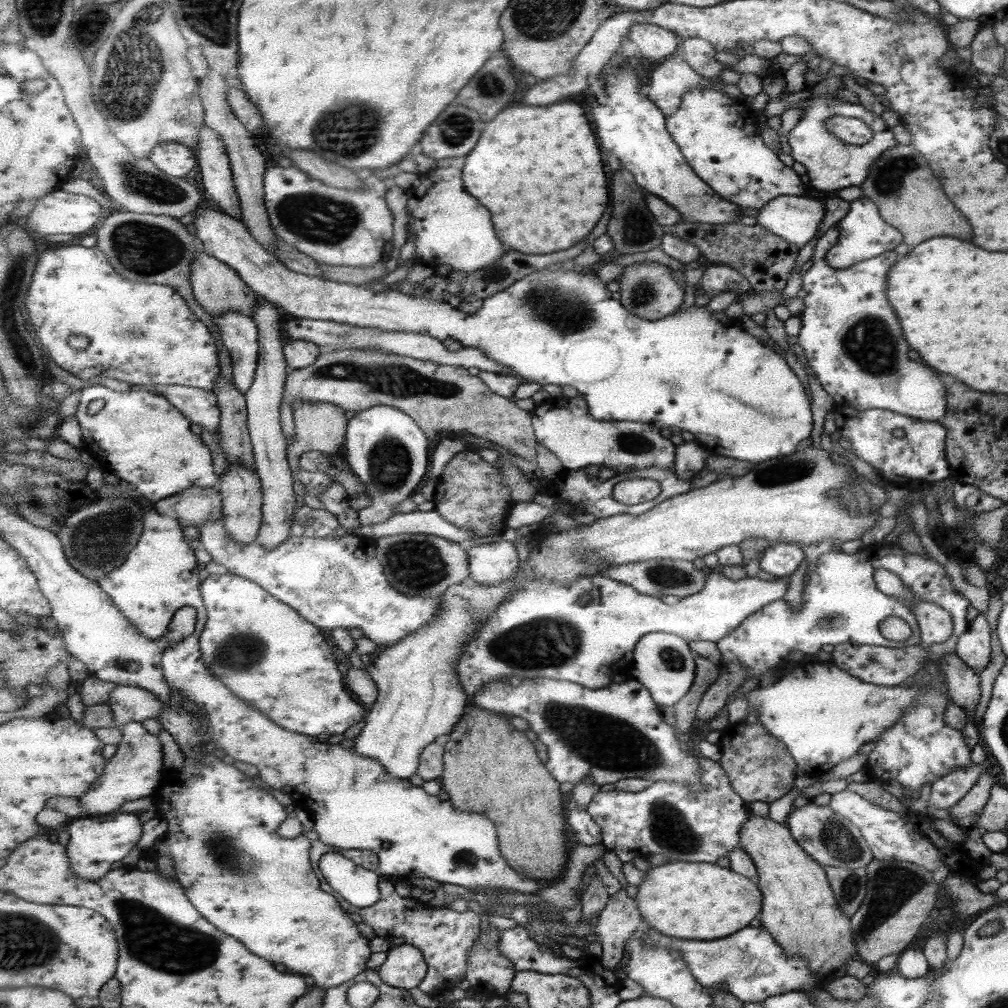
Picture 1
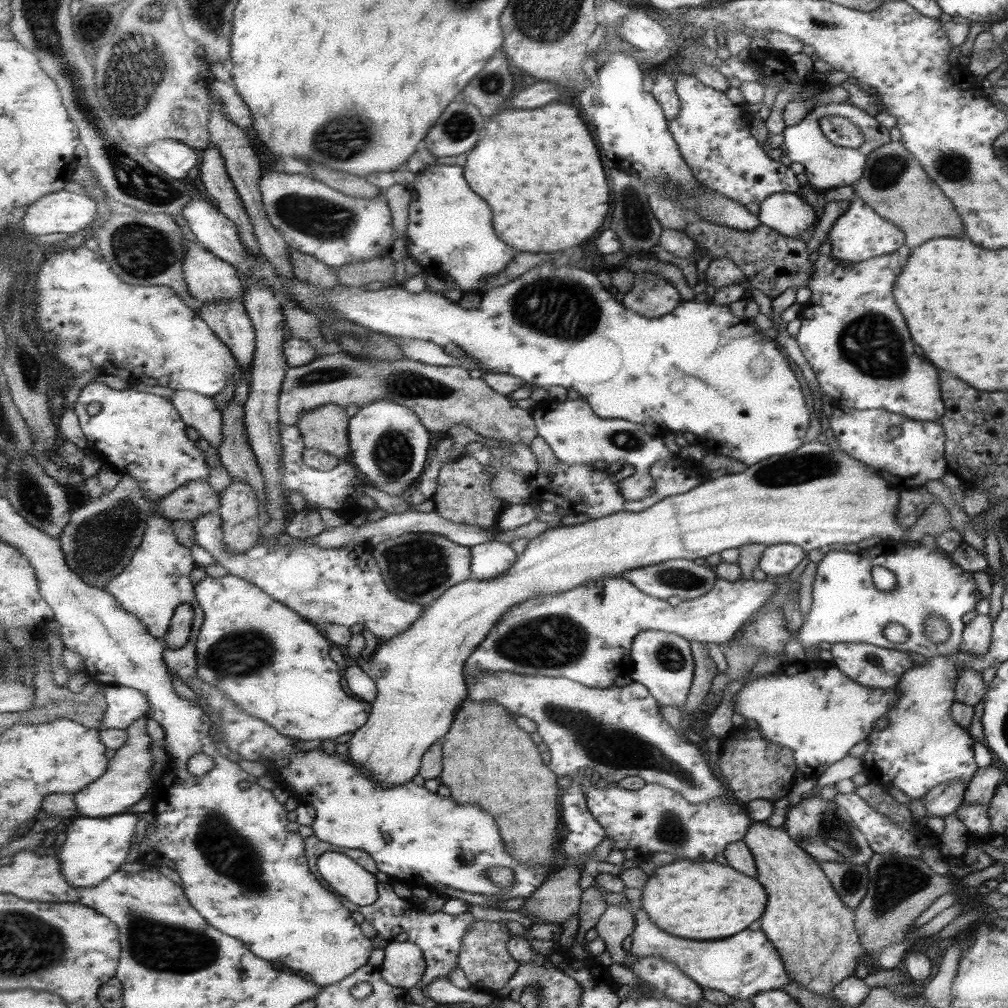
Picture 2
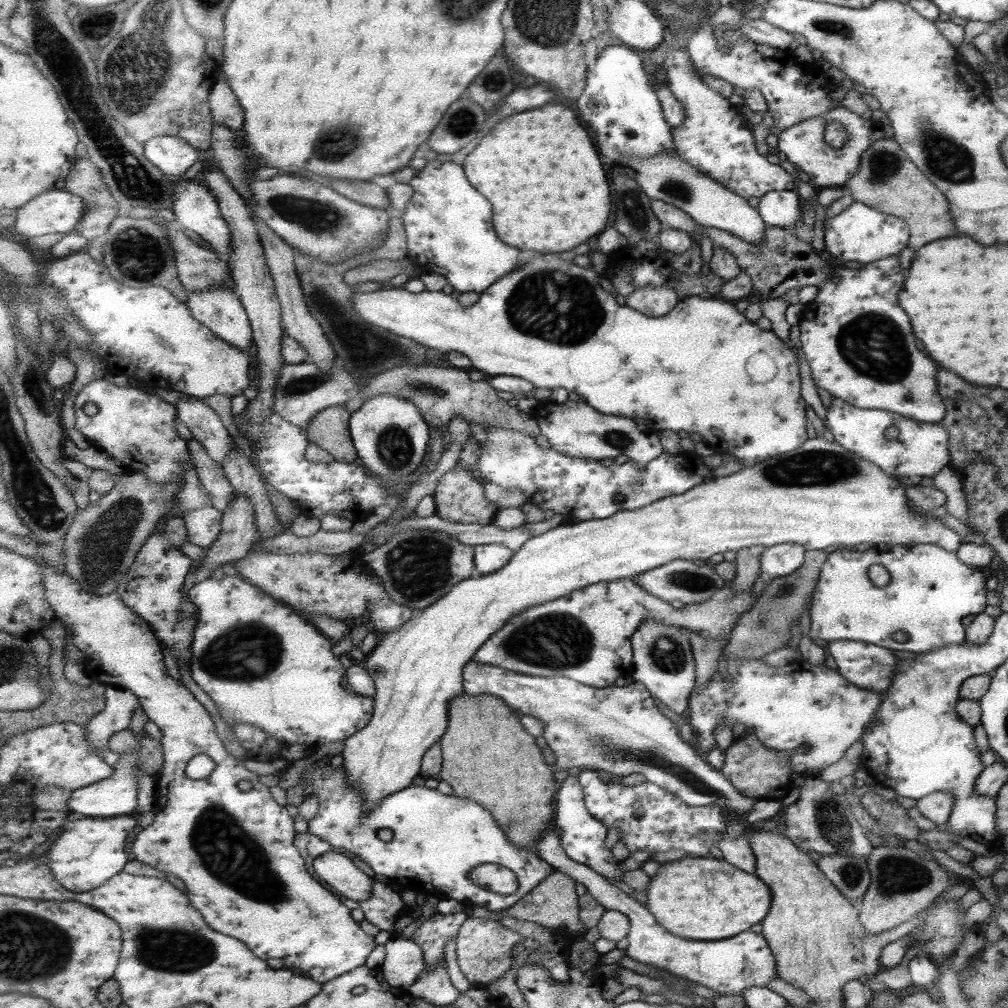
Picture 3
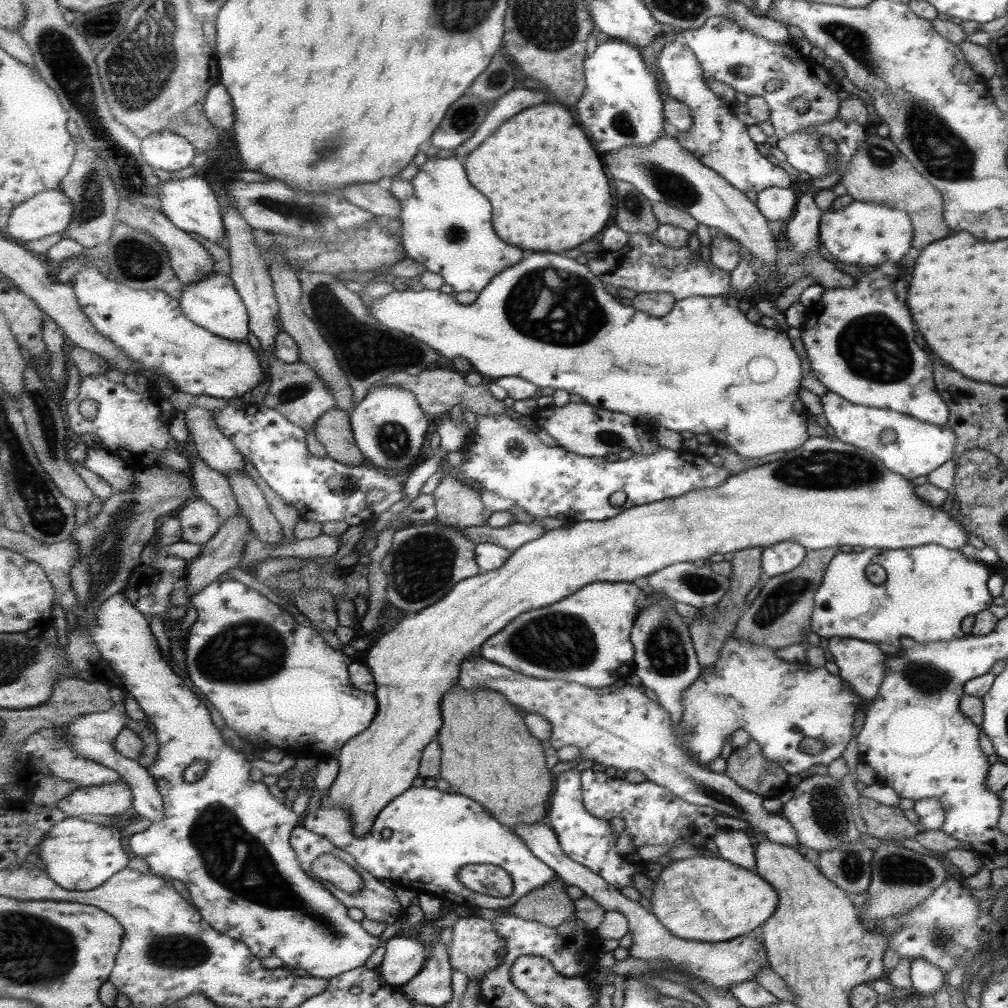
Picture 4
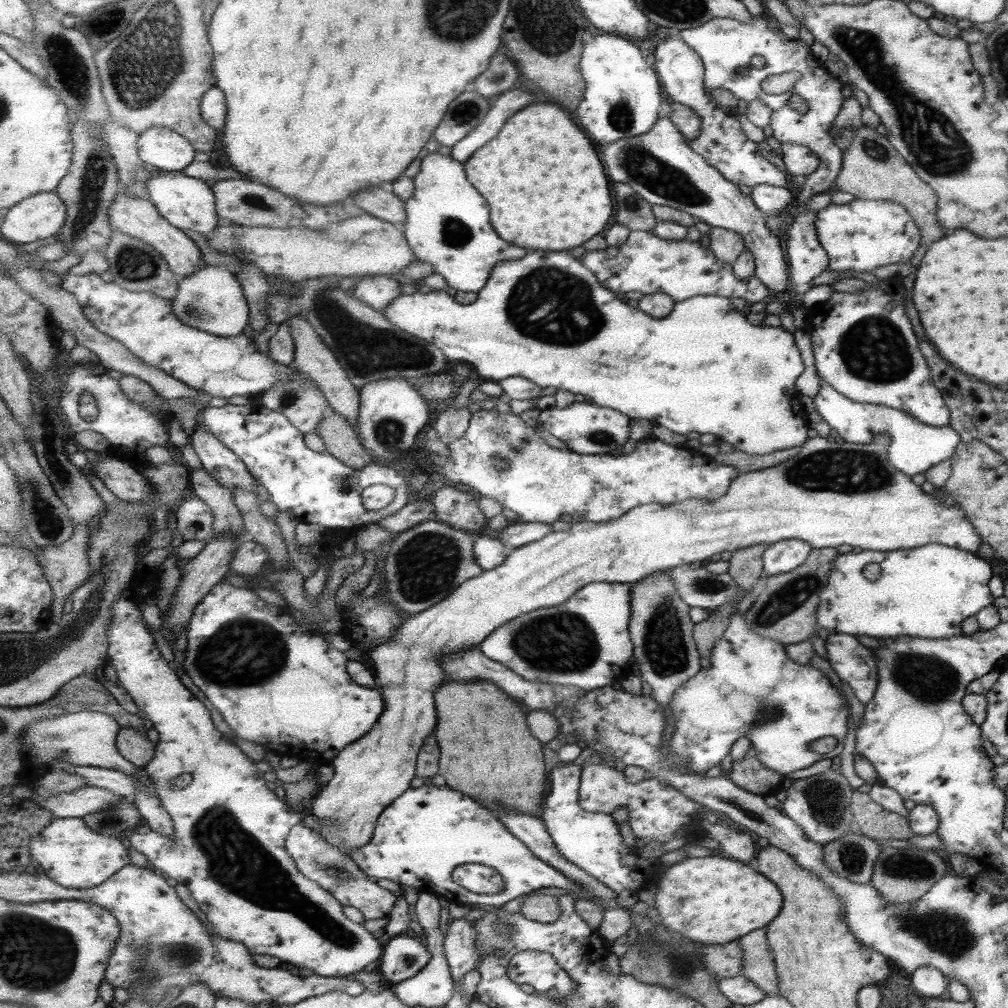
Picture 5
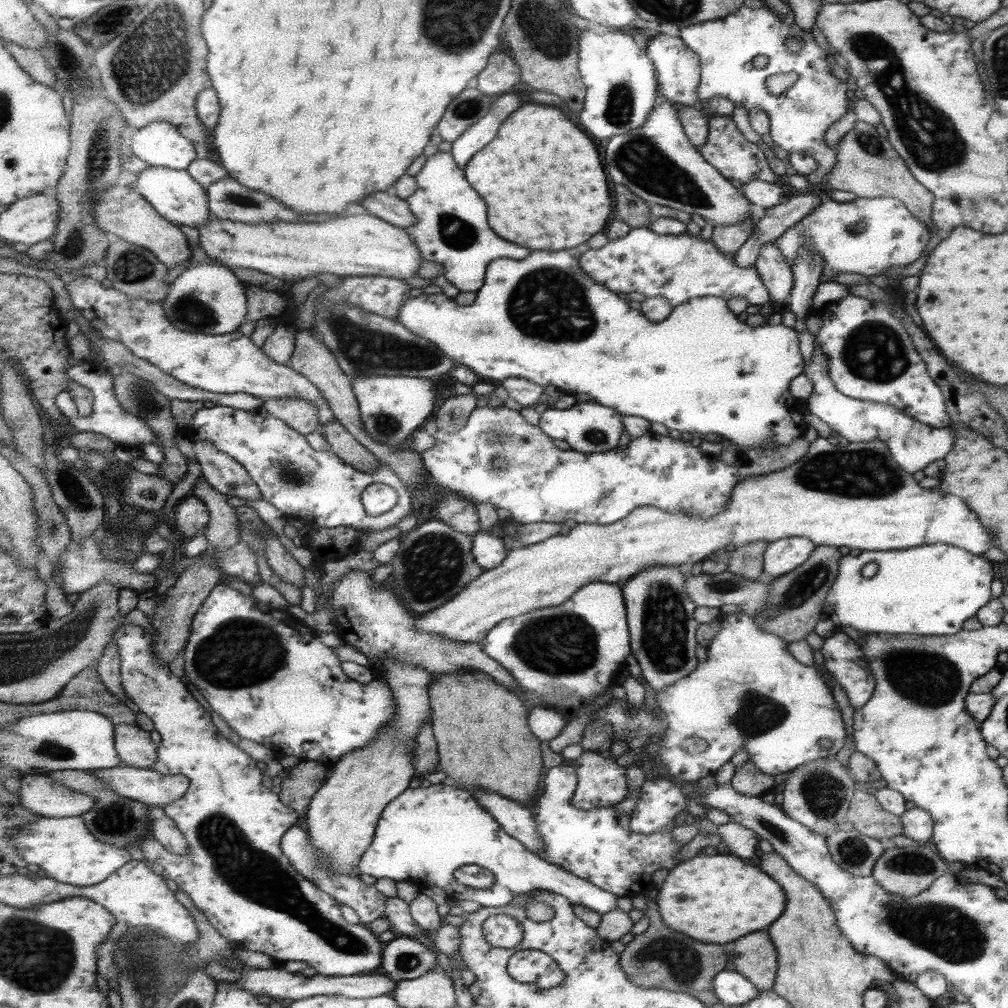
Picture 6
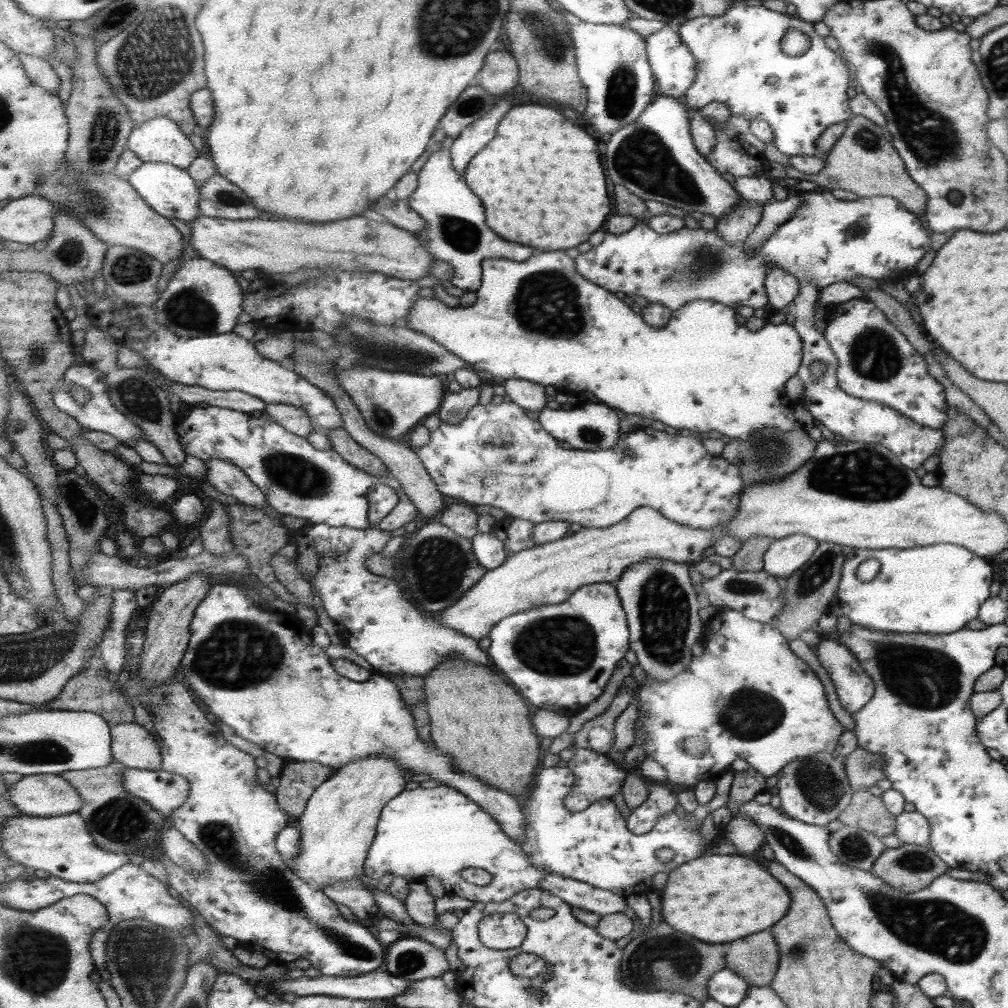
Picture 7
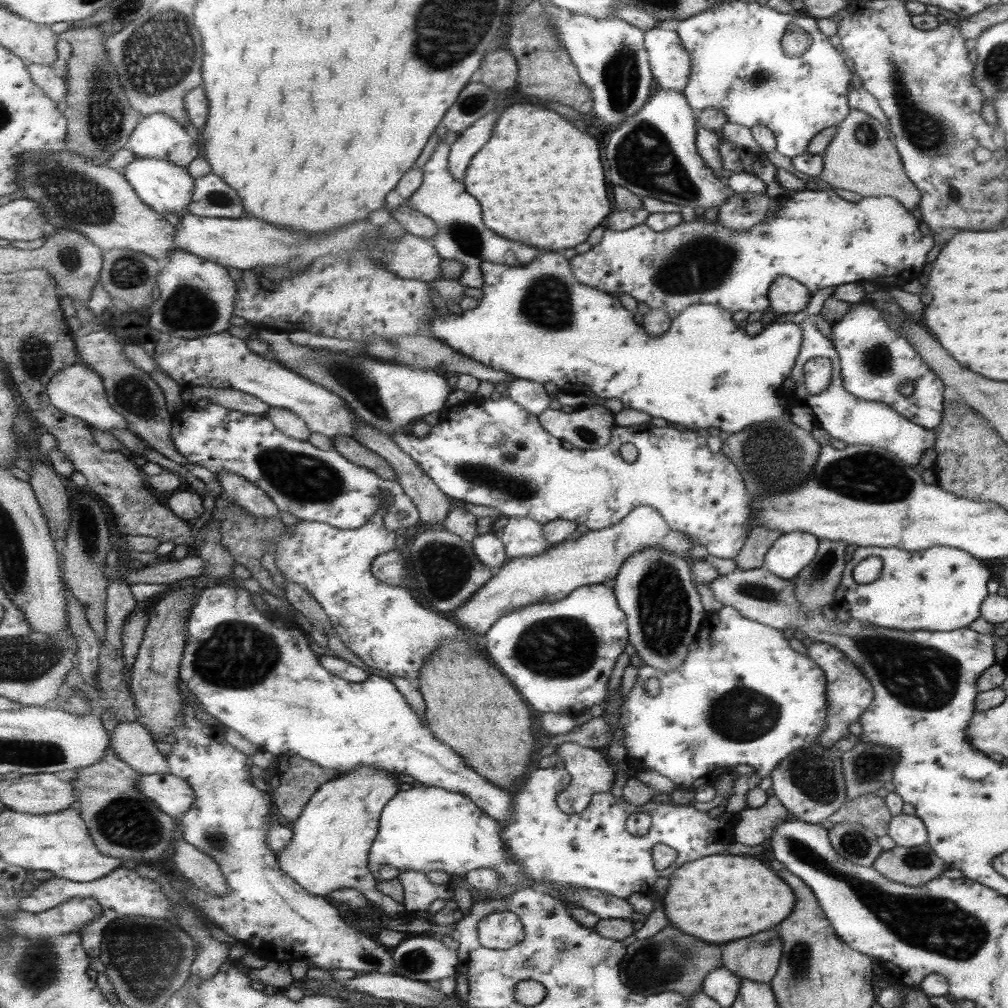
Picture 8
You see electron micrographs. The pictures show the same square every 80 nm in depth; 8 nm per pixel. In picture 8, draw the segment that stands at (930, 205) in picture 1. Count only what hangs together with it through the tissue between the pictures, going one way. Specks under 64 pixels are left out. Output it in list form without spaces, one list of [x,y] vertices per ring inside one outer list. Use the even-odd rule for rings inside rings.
[[[849,109],[847,116],[839,124],[836,124],[836,127],[834,137],[829,141],[822,154],[822,171],[815,178],[823,180],[825,184],[829,184],[833,189],[842,188],[849,192],[855,192],[862,197],[888,196],[898,200],[899,204],[902,204],[902,207],[910,212],[917,209],[920,201],[919,192],[917,192],[913,183],[909,182],[907,175],[904,173],[900,158],[897,156],[893,144],[887,138],[885,125],[869,117],[865,112]]]

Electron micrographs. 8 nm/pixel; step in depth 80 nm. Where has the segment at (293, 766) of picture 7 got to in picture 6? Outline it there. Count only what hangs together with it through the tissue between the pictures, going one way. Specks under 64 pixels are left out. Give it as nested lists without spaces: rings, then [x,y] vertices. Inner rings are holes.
[[[300,761],[291,768],[290,776],[281,780],[279,795],[282,801],[298,814],[308,812],[311,801],[317,791],[324,785],[332,767],[319,761]]]

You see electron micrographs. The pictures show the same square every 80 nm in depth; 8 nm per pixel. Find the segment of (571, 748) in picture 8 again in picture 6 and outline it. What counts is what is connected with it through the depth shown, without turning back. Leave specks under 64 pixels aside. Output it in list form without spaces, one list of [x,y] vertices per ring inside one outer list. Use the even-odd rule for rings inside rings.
[[[586,749],[575,761],[577,763],[573,766],[577,770],[577,790],[573,792],[573,800],[571,800],[573,806],[583,810],[615,806],[630,794],[627,766],[619,766],[615,759],[603,758],[601,754]]]

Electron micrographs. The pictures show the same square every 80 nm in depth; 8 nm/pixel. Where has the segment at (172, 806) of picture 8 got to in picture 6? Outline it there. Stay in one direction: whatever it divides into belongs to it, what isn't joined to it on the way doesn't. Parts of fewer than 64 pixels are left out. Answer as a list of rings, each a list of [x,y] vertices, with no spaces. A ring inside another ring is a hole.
[[[125,764],[94,773],[117,794],[163,808],[185,796],[191,782],[185,775],[161,774],[152,768],[135,768]]]

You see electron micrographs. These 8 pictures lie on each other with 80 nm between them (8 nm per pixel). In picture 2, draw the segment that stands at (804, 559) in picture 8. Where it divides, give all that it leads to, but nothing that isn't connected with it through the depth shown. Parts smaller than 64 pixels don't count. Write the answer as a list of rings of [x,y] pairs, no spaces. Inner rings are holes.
[[[772,544],[767,546],[760,560],[760,569],[767,575],[789,574],[803,558],[805,550],[796,544]]]

